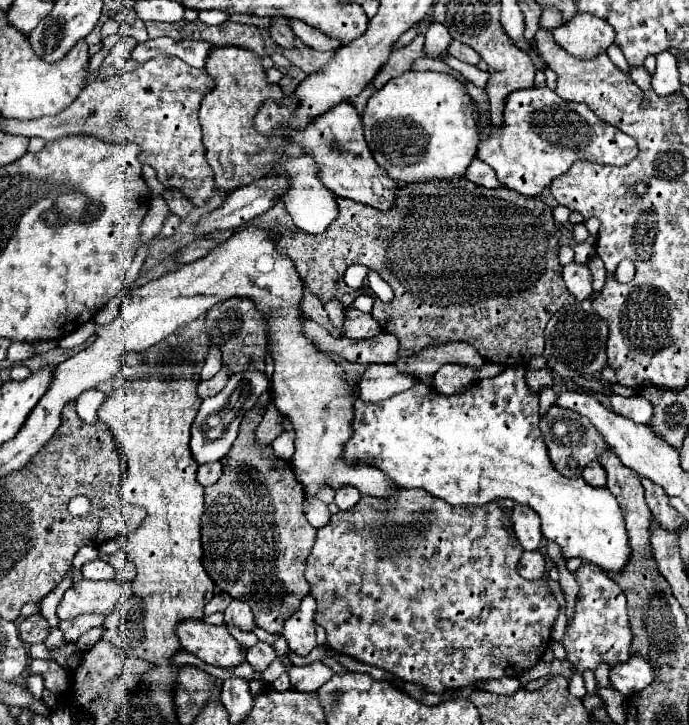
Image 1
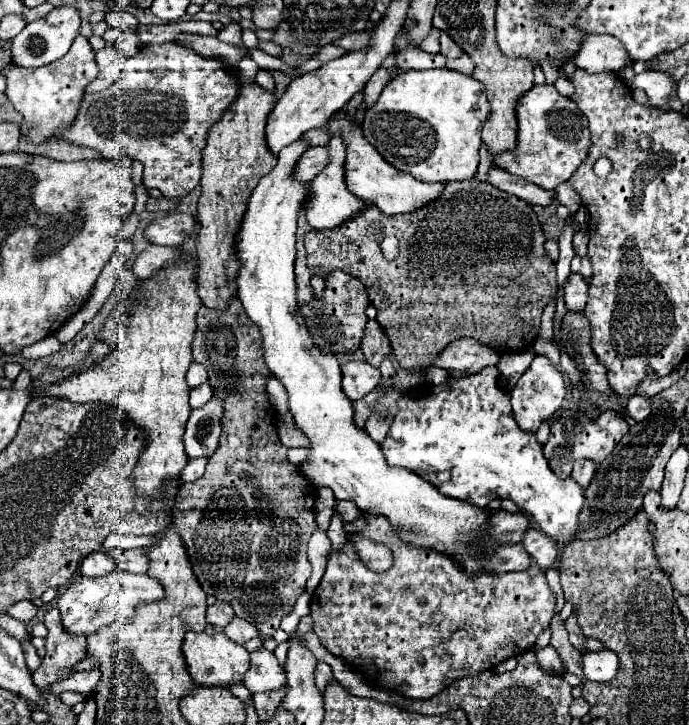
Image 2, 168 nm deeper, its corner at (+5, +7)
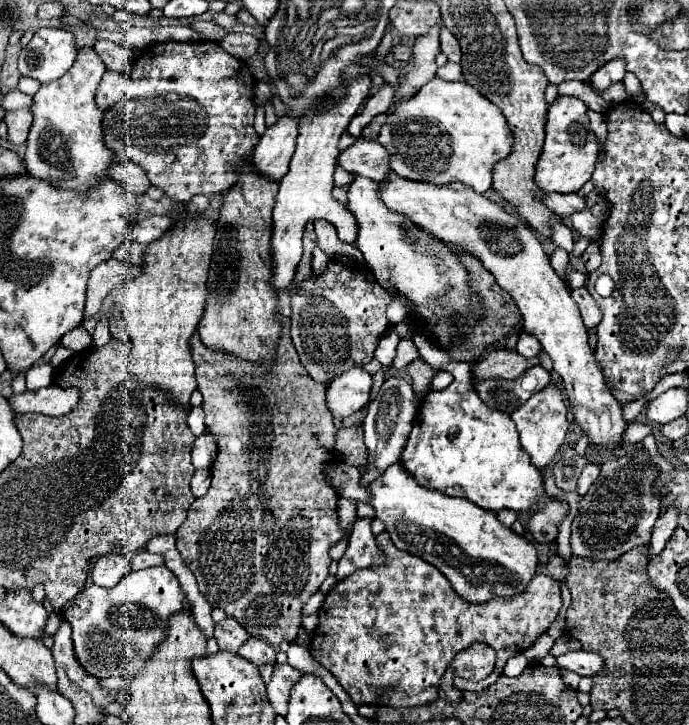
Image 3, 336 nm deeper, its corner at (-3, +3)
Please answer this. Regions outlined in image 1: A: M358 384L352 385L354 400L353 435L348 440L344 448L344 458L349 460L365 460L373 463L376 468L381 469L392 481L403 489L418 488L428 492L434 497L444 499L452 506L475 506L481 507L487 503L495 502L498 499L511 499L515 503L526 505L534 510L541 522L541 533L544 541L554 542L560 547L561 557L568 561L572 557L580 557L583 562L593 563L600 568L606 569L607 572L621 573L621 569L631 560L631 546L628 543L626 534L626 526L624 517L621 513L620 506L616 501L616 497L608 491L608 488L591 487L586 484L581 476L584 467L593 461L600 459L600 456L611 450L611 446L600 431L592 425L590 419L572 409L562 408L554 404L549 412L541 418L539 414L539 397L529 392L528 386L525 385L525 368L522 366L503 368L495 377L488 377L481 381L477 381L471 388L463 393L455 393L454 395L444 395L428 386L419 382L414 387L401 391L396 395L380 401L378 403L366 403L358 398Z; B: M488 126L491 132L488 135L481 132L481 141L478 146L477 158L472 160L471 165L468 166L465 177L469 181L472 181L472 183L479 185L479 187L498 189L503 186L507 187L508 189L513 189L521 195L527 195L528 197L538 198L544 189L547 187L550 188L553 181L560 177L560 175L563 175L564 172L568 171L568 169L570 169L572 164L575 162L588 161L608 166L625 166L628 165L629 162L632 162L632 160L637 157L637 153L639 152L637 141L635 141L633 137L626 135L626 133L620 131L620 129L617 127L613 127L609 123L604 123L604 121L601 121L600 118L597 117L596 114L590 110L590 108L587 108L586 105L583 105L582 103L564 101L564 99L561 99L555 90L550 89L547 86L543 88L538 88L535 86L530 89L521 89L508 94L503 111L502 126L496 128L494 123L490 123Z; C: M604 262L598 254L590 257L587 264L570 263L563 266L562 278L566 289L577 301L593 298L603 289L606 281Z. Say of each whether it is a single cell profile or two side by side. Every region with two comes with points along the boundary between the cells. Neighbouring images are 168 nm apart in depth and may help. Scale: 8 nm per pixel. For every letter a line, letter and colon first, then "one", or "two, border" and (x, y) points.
A: two, border (541, 418), (538, 424), (551, 464), (563, 476), (580, 476)
B: two, border (477, 158), (483, 160), (494, 171), (501, 185)
C: two, border (587, 264), (592, 277), (592, 292), (594, 294)

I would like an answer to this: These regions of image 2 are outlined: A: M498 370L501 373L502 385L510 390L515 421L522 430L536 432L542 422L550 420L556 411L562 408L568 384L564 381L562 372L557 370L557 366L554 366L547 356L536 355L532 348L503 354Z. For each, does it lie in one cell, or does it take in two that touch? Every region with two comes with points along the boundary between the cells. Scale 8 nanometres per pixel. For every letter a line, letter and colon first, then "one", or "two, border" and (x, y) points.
A: two, border (535, 354), (523, 372), (510, 390)

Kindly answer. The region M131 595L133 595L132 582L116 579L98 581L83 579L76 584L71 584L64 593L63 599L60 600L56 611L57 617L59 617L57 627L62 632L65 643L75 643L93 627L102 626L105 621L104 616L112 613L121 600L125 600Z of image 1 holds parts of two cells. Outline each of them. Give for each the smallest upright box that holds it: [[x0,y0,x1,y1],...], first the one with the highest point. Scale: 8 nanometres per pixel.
[[57,579,133,620],[57,614,105,643]]

